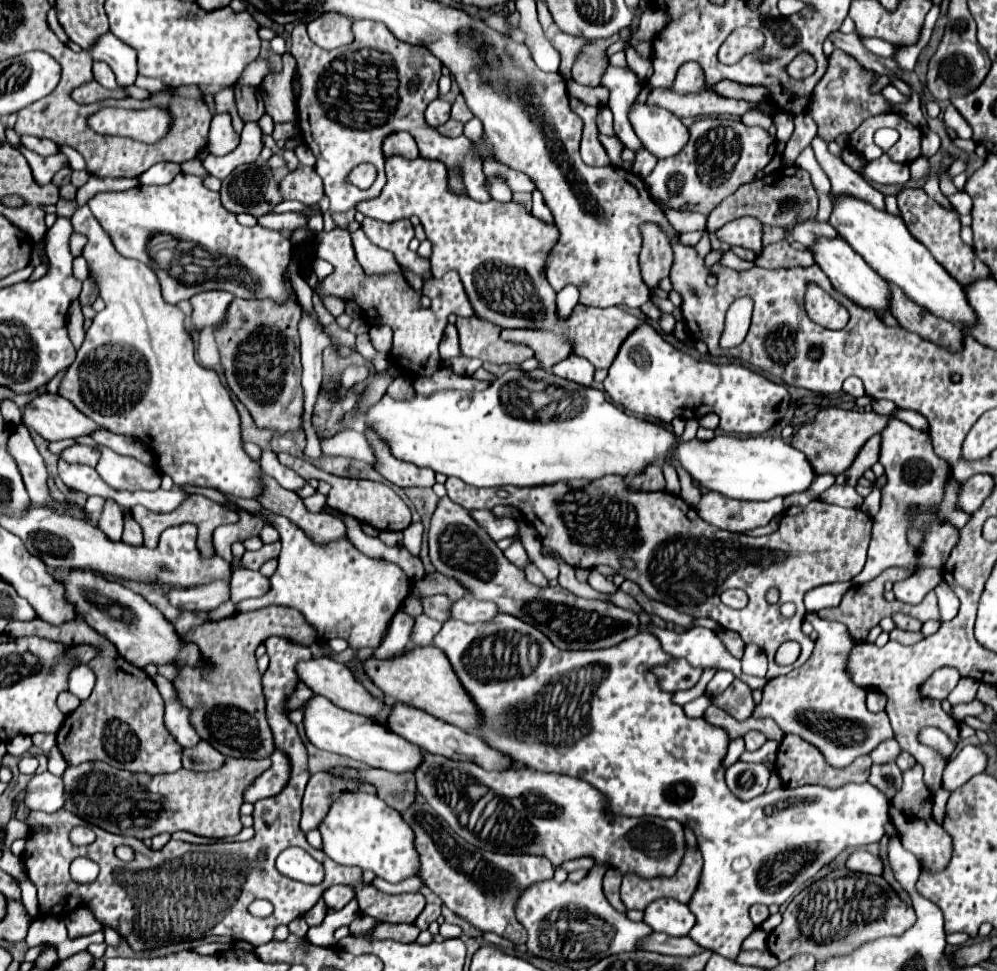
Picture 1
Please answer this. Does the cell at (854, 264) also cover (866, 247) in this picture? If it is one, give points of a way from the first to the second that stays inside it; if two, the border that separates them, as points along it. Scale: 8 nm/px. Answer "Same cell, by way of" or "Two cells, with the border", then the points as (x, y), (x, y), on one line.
Two cells, with the border (838, 236), (845, 240), (846, 244), (849, 244), (855, 253), (861, 255), (890, 284)

